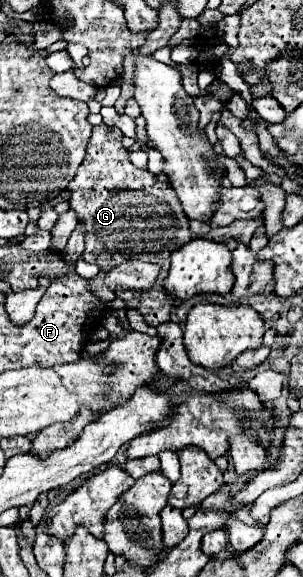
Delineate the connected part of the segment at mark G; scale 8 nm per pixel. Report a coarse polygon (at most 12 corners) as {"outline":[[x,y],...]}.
{"outline":[[94,126],[68,186],[83,259],[104,272],[194,238],[168,182]]}

